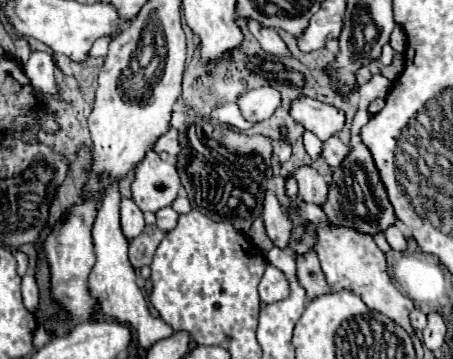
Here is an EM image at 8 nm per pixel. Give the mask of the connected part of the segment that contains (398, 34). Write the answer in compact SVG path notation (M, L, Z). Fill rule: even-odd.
M396 26L394 32L392 32L392 36L390 36L390 46L392 46L396 52L404 52L404 42L406 42L406 36L404 36L402 28Z

